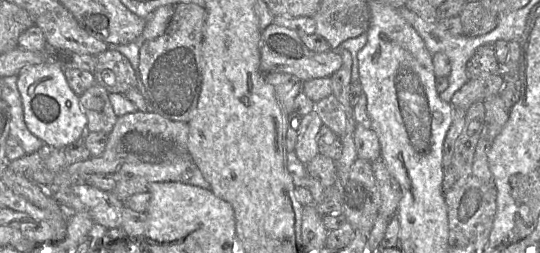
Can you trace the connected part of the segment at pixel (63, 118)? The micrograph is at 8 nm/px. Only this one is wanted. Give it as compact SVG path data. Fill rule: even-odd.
M41 63L23 67L17 76L24 121L29 131L43 143L63 149L85 136L87 117L80 106L80 97L69 87L64 70Z

